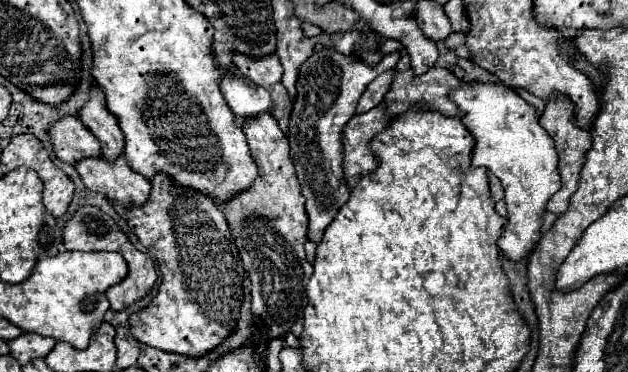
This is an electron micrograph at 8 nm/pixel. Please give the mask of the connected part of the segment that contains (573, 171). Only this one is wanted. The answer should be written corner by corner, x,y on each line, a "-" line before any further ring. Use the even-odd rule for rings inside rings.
558,94
554,98
548,100
546,104
546,110
540,118
540,126
546,128
546,132
552,136
554,140
554,146
556,146
556,152
558,152
558,158
560,158
560,176
562,176
562,188
554,194
554,198
550,200
548,204
548,210
554,212
554,214
564,214
570,206
570,198
572,194
578,190
578,182
580,182
580,170
584,166
584,156
586,156
586,150
590,150
590,132
586,130
578,130
578,126
574,124
574,106
572,102

